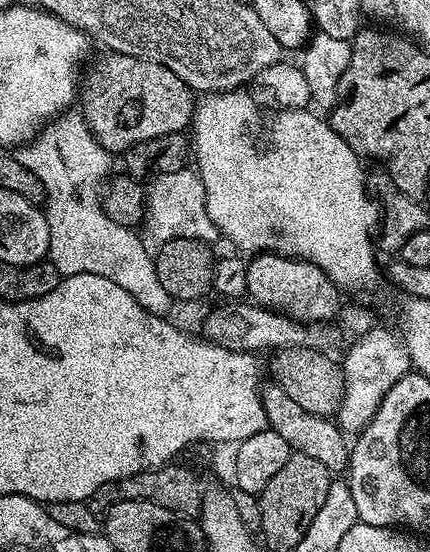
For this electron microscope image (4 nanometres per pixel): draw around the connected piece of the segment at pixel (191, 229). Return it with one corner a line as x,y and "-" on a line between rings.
185,167
151,178
146,189
143,224
148,225
149,231
160,243
172,241
175,237
198,239
209,243
217,240
218,230
214,219
210,219
210,211
206,209
206,191
195,168

